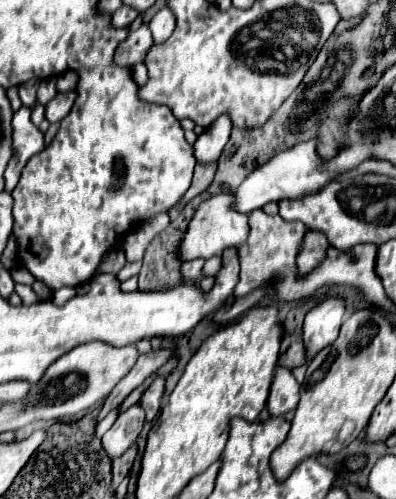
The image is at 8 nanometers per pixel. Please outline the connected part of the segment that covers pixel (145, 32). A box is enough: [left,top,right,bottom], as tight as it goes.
[115,25,153,65]

